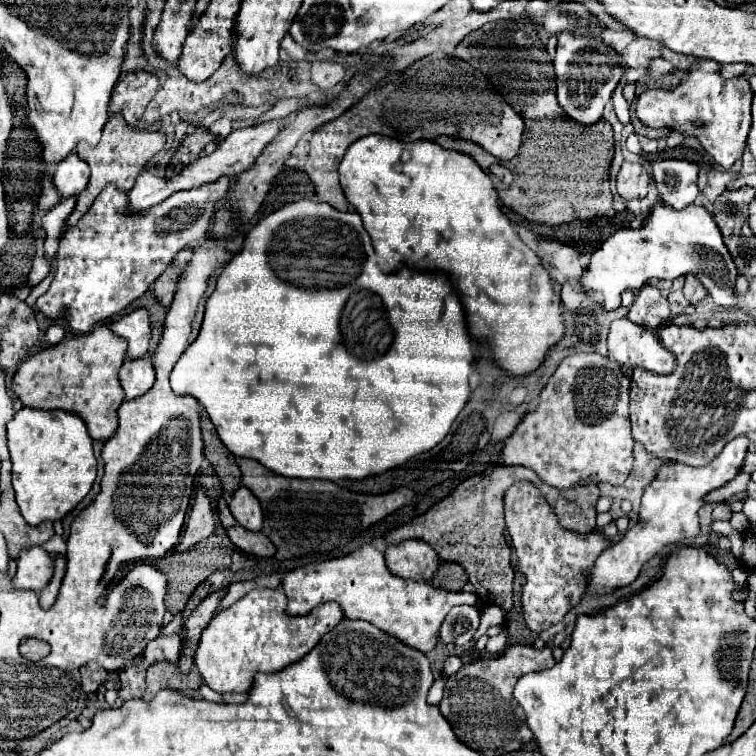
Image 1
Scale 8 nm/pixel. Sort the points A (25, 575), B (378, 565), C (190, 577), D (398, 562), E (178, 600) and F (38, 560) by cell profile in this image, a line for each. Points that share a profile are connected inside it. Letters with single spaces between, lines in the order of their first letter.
A F
B
C E
D

